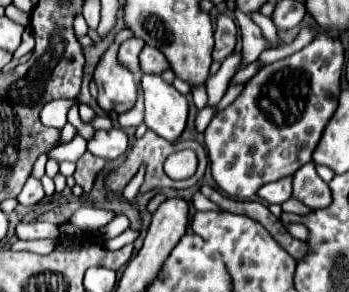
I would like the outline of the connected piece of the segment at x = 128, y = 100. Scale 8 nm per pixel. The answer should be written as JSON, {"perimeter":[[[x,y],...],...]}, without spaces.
{"perimeter":[[[128,28],[120,30],[94,68],[94,82],[98,86],[98,104],[102,110],[116,110],[118,114],[122,114],[130,110],[136,102],[134,74],[118,60],[118,48],[130,36],[132,32]]]}

